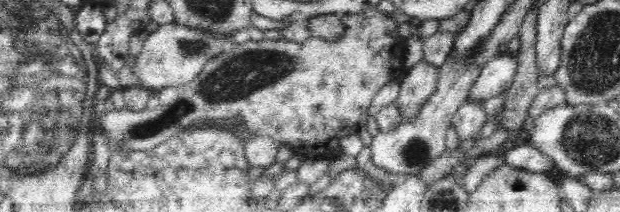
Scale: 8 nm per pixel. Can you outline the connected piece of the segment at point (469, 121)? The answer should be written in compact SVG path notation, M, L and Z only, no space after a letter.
M465 100L453 116L452 123L459 141L476 138L482 125L487 121L487 111L483 100Z

